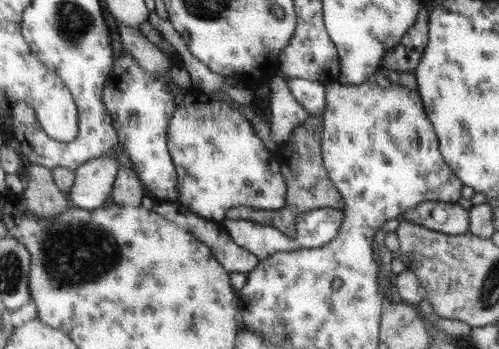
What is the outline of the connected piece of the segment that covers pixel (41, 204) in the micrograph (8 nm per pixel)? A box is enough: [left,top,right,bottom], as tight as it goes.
[22,163,70,222]

